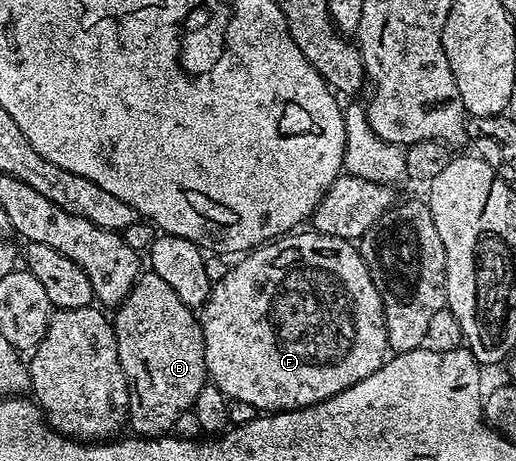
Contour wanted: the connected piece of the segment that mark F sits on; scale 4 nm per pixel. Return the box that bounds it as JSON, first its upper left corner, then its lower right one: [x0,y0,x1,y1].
[201,232,389,412]

